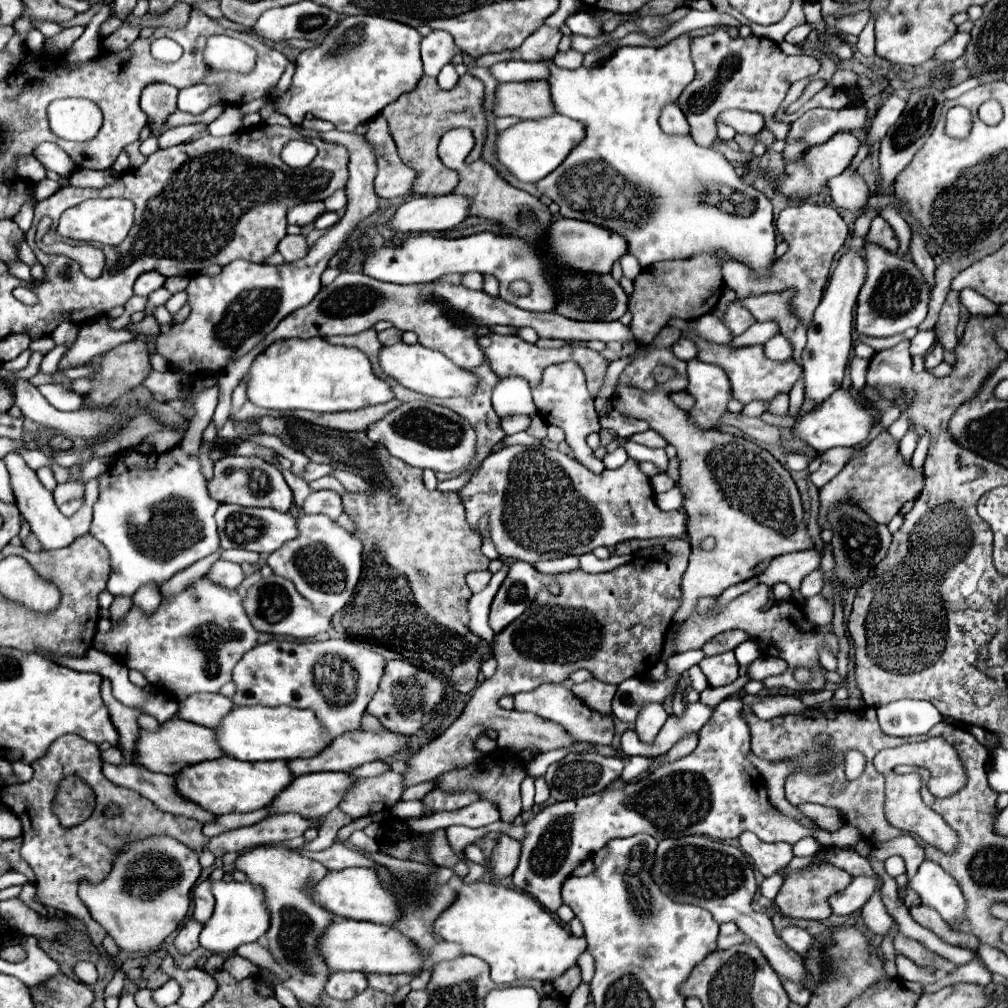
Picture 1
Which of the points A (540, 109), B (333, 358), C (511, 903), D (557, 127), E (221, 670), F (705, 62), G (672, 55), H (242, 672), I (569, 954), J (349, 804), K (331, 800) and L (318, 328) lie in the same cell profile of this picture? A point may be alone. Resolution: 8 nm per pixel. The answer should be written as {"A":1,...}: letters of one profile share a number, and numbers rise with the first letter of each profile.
{"A":1,"B":2,"C":3,"D":4,"E":5,"F":6,"G":7,"H":8,"I":3,"J":9,"K":10,"L":11}

